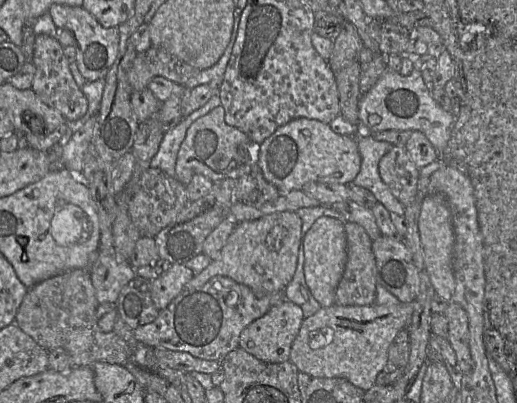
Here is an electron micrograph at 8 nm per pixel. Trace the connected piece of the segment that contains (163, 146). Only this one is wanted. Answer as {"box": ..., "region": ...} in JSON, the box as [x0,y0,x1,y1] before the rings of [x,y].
{"box":[150,94,222,178],"region":[[[219,94],[214,95],[205,106],[195,110],[178,124],[169,128],[163,137],[157,154],[151,160],[150,166],[159,168],[169,176],[176,178],[178,152],[185,139],[187,130],[196,119],[220,105],[222,104]]]}

